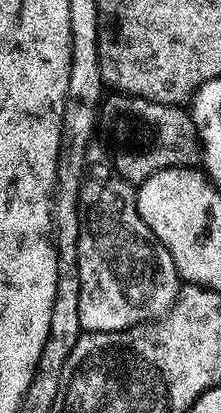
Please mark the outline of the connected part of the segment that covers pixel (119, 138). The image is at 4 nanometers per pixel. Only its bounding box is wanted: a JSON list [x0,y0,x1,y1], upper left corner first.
[102,92,202,184]

